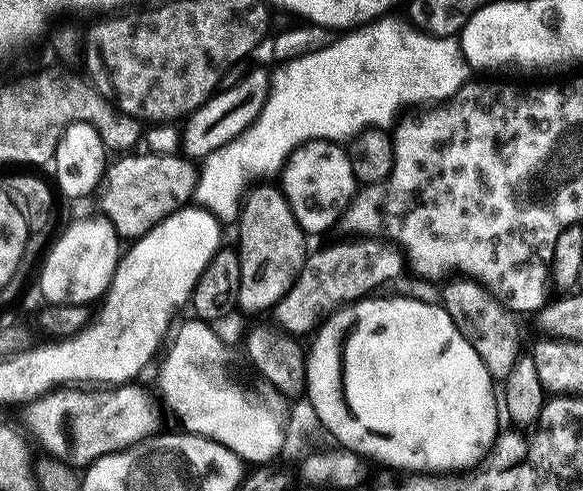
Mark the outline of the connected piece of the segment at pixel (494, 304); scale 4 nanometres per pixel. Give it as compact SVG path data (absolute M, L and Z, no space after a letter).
M449 279L441 289L440 304L451 315L455 327L475 347L475 355L483 359L487 371L495 379L504 379L515 365L518 357L522 356L521 333L517 330L518 318L506 309L480 281L472 279Z

